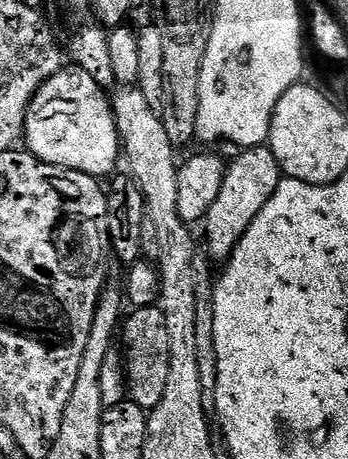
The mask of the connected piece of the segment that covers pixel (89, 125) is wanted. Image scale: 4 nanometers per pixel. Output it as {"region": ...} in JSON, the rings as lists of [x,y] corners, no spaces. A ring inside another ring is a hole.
{"region":[[[75,65],[65,66],[57,75],[50,77],[50,81],[40,86],[24,115],[23,142],[35,159],[93,177],[108,174],[111,176],[117,170],[116,162],[121,162],[122,159],[120,134],[116,128],[116,118],[109,96],[105,88],[100,87],[98,81],[94,81],[94,77],[90,77],[90,73]]]}

